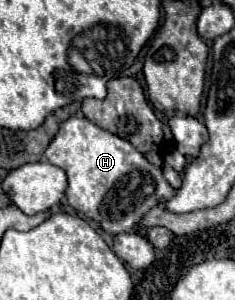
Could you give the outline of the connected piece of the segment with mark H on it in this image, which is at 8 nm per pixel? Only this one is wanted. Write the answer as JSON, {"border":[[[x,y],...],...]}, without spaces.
{"border":[[[72,116],[60,124],[58,134],[46,148],[46,160],[66,172],[68,204],[86,220],[94,220],[106,234],[136,232],[158,250],[172,246],[176,236],[170,230],[162,226],[140,230],[140,218],[144,218],[152,206],[168,202],[168,198],[176,194],[176,188],[166,182],[162,168],[150,164],[128,140],[98,128],[84,116]]]}

